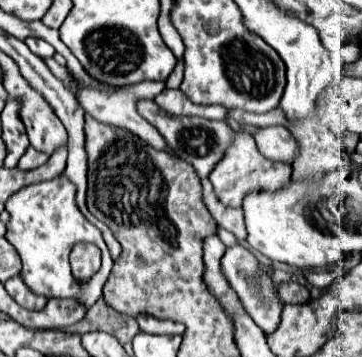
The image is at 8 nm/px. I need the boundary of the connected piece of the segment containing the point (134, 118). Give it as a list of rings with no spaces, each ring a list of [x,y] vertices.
[[[143,81],[143,83],[137,83],[135,87],[123,87],[115,93],[107,93],[107,91],[95,91],[95,89],[85,89],[85,87],[79,87],[79,103],[81,107],[91,115],[95,117],[97,121],[101,123],[107,123],[107,125],[113,125],[113,127],[121,127],[133,135],[137,135],[141,141],[149,143],[151,147],[155,147],[157,151],[167,151],[167,153],[173,153],[171,147],[167,145],[167,141],[163,139],[163,135],[149,123],[145,121],[139,113],[137,113],[137,107],[135,107],[135,101],[137,99],[153,99],[155,95],[159,95],[159,91],[165,89],[165,83],[161,81]]]

